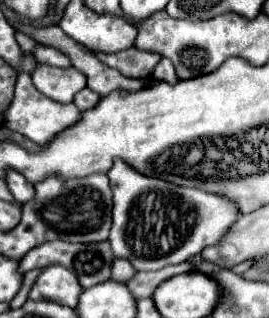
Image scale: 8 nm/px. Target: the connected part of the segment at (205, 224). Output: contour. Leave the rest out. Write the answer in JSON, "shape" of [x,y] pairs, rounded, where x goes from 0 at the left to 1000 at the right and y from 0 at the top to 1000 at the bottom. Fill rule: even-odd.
{"shape":[[[428,503],[398,553],[420,591],[420,717],[405,761],[428,805],[487,818],[509,849],[591,849],[628,830],[673,830],[703,818],[755,780],[807,767],[851,730],[859,704],[874,704],[888,686],[888,648],[874,629],[747,591],[680,591],[599,560],[532,553],[457,503]]]}

